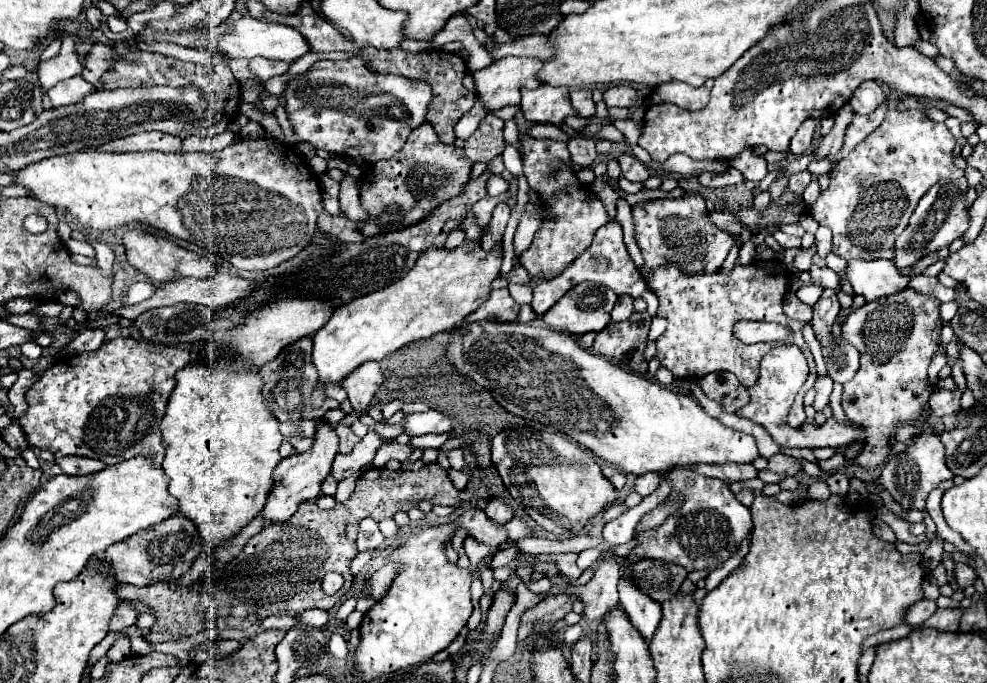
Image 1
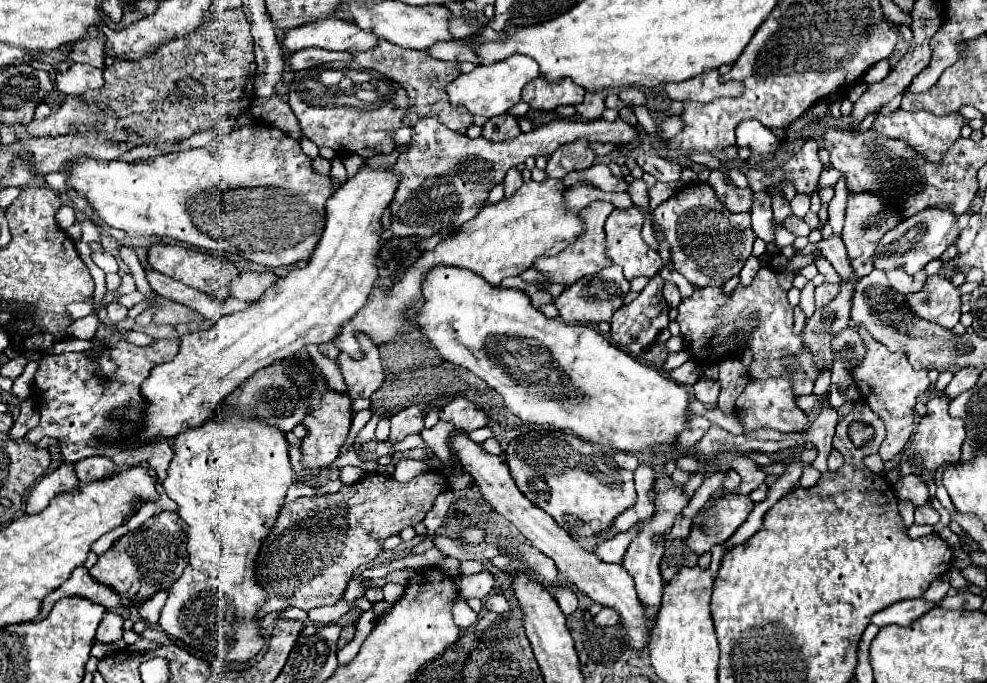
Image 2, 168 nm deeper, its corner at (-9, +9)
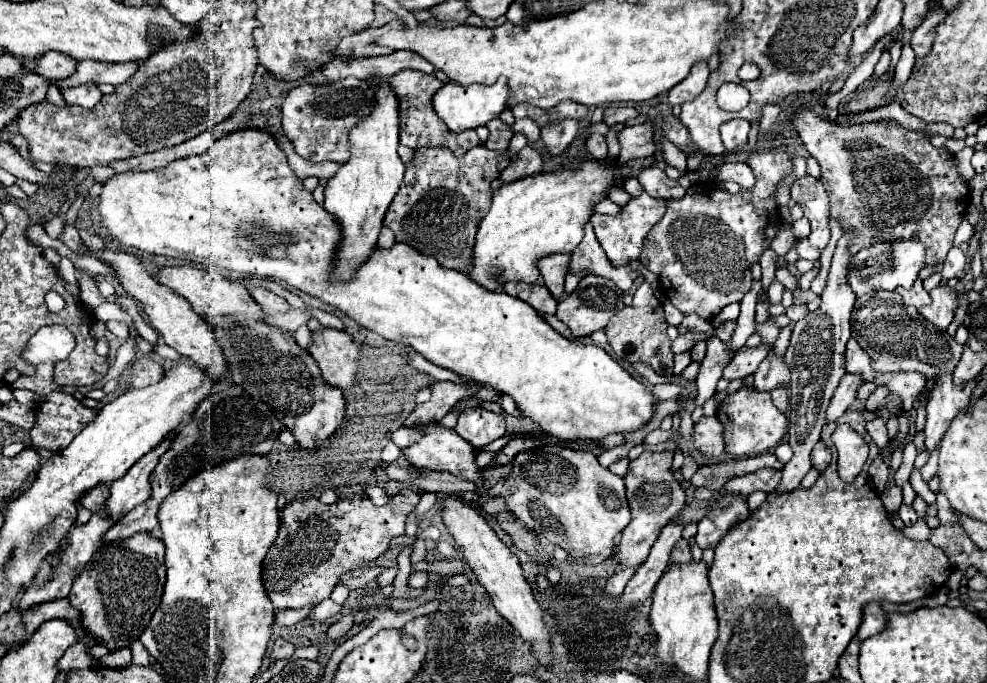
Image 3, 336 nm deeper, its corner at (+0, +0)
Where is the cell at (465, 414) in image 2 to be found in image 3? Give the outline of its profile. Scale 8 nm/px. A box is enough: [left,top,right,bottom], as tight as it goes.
[456,408,506,446]

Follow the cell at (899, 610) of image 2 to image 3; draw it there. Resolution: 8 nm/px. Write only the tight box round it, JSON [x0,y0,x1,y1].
[856,602,886,640]

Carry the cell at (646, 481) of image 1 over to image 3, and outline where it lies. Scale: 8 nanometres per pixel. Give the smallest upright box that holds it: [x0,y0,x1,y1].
[692,452,784,490]

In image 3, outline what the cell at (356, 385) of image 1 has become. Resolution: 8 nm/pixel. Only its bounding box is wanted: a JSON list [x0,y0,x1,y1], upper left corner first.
[308,326,360,390]

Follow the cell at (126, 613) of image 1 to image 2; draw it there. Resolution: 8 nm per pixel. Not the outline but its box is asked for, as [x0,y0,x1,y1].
[97,613,125,643]

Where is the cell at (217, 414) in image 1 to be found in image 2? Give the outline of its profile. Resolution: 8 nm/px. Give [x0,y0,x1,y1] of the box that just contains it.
[159,407,293,661]

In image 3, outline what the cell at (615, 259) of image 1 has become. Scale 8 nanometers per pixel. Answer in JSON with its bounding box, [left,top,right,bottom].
[590,192,666,266]

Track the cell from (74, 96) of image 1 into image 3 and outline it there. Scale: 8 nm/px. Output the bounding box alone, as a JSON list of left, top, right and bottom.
[62,84,102,108]

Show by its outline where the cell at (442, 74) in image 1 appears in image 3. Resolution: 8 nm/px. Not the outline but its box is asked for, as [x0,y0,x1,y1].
[388,70,480,156]

